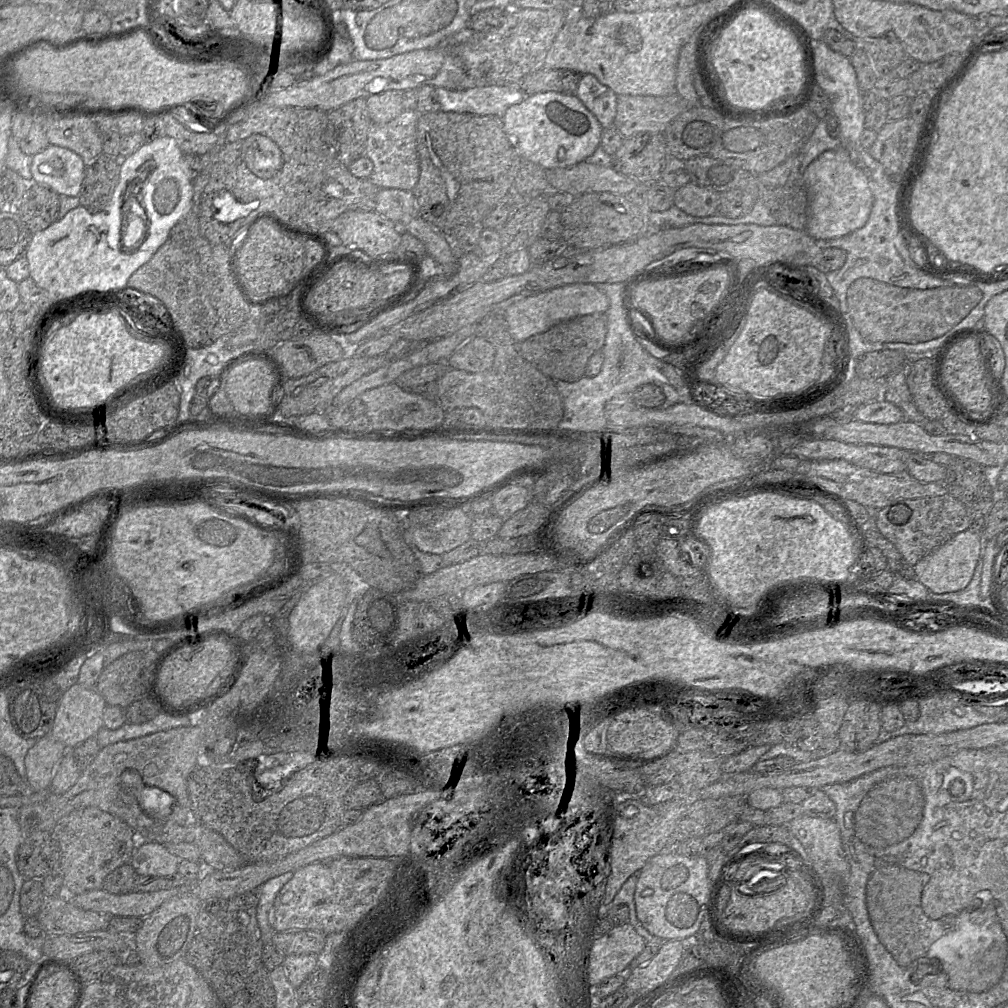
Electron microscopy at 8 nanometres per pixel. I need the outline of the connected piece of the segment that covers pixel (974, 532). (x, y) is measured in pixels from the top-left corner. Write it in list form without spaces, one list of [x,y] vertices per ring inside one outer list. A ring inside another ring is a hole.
[[[976,528],[955,534],[948,541],[921,558],[914,566],[916,580],[930,592],[943,594],[964,589],[971,581],[979,557],[984,556],[984,540]]]

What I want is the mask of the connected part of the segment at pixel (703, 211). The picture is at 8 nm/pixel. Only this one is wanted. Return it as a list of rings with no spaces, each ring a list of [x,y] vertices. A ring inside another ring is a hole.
[[[693,182],[675,189],[673,204],[693,217],[708,217],[716,214],[720,192]]]

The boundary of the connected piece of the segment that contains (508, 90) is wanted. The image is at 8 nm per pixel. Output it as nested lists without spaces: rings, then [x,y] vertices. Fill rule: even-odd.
[[[517,85],[476,86],[465,90],[436,89],[440,110],[478,116],[503,117],[511,106],[520,103],[526,97]]]

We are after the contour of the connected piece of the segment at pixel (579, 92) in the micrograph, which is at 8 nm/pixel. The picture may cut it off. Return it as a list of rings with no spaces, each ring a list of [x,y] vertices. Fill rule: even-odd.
[[[592,74],[580,76],[575,95],[596,117],[602,128],[613,127],[617,95]]]

